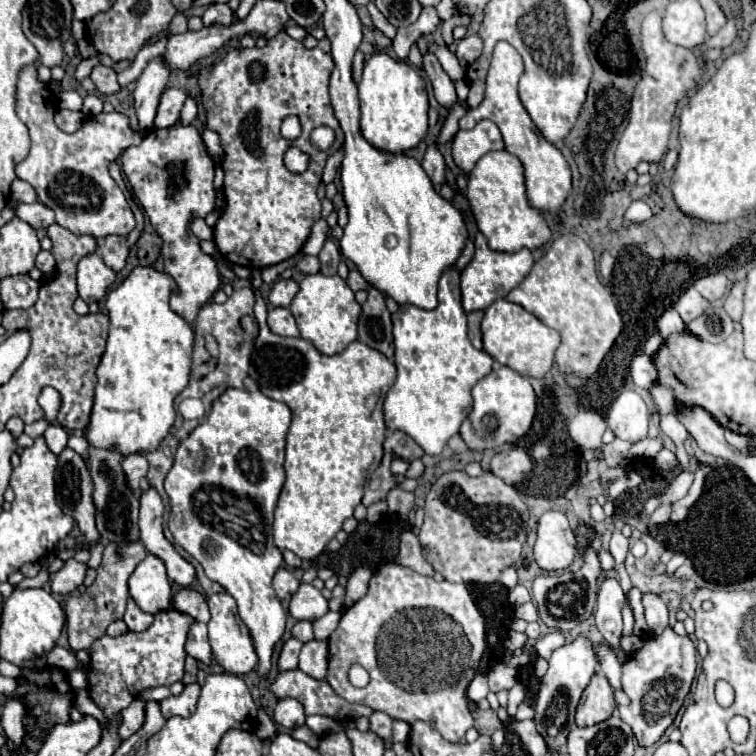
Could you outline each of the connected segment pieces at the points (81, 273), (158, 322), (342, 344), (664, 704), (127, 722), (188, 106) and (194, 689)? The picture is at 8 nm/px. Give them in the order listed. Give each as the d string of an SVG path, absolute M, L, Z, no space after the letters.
M97 253L85 255L79 261L77 269L77 289L79 297L87 303L99 301L107 295L109 287L115 281L115 271L109 269Z
M137 265L125 281L121 281L107 295L107 311L109 311L109 339L103 359L97 369L97 387L95 401L91 411L91 421L85 431L85 439L91 445L119 445L123 455L135 451L153 451L161 443L161 439L169 433L175 421L173 399L187 387L191 361L193 361L193 343L195 333L193 327L169 307L171 293L177 293L177 285L165 271L157 271L155 267Z
M305 275L299 283L299 293L291 303L291 313L297 321L301 337L311 341L315 349L323 355L341 353L351 341L357 339L357 321L361 315L361 305L355 301L355 293L339 275Z
M667 627L661 635L647 635L645 647L629 655L627 663L623 663L621 683L623 691L631 699L631 705L619 707L621 719L633 729L637 741L645 747L655 745L665 729L673 723L677 711L681 709L691 681L695 677L697 667L697 649L693 641L685 635L679 637L671 627Z
M135 699L131 703L131 709L123 711L123 725L119 727L119 737L129 739L133 733L137 733L145 723L145 699Z
M189 97L187 101L185 101L185 105L183 105L183 109L181 109L181 121L187 125L187 123L191 123L193 119L195 119L195 115L197 115L197 101L193 99L193 97Z
M189 683L189 685L183 689L181 695L163 699L163 701L159 703L163 717L165 717L165 719L171 719L171 717L191 717L191 715L195 713L195 707L197 707L199 691L201 691L201 685L199 685L199 683Z

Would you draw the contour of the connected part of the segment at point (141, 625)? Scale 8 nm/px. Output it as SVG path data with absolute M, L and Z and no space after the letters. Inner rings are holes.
M129 597L129 601L127 601L127 611L125 611L125 619L123 619L123 621L127 623L129 631L143 631L143 629L147 629L147 627L151 625L153 615L141 611L141 609L137 607L137 603Z

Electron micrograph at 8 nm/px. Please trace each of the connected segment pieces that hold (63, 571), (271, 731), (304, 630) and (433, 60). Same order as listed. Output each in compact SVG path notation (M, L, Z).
M67 559L65 565L51 577L51 589L53 593L69 595L75 589L83 585L85 573L87 573L87 563L79 563L77 559Z
M259 711L259 715L257 715L257 731L255 731L255 735L259 737L259 739L271 739L271 737L275 737L277 735L277 727L275 727L275 723L273 723L273 719L265 713L265 711Z
M297 621L293 627L293 637L299 639L301 643L307 643L313 639L313 627L311 621Z
M423 53L423 69L425 69L427 77L431 79L435 99L439 101L441 107L449 109L457 101L455 87L453 87L453 81L449 79L449 75L441 69L441 65L433 53Z

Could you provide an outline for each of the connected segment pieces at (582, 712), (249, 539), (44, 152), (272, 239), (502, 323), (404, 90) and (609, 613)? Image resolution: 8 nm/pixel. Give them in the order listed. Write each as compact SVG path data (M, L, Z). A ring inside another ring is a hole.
M593 675L577 707L577 725L591 727L601 721L607 721L613 709L615 709L615 699L611 685L603 675Z
M231 387L213 403L209 417L181 441L175 463L165 477L165 491L171 501L169 529L175 541L203 565L205 575L219 583L237 601L239 617L247 625L259 657L259 677L269 675L273 647L283 637L283 621L287 621L285 611L271 589L271 579L283 565L283 555L273 543L273 511L285 483L283 461L289 425L291 409L285 403L273 401L261 391L251 393L247 389Z
M25 65L19 71L15 109L19 119L27 125L31 137L31 151L25 161L15 167L19 179L31 183L37 199L55 213L55 221L73 235L91 235L103 239L107 235L127 235L135 227L131 207L123 191L111 179L107 165L115 161L127 147L141 143L141 133L129 127L123 113L99 113L85 120L79 131L65 133L55 121L55 97L51 89L37 77L35 65Z
M279 31L263 49L229 51L215 65L199 71L207 127L221 133L225 149L225 211L213 227L213 241L227 261L263 269L291 259L303 249L311 227L321 217L317 187L329 153L313 147L309 135L313 129L327 125L339 135L339 145L343 143L343 131L333 115L327 91L331 69L333 57L327 37L315 49L307 49L301 41ZM289 115L301 121L301 135L293 141L279 133L281 121ZM291 145L311 155L305 173L285 169L283 151Z
M499 299L485 309L481 321L483 331L483 349L501 365L507 365L521 373L523 377L543 379L545 373L553 367L553 355L559 347L559 333L545 323L541 323L533 313L525 311L521 305L507 299Z
M387 53L373 55L363 69L359 81L359 101L361 101L361 135L375 147L393 155L405 153L417 147L427 135L427 91L421 73L407 65L405 61L391 59Z
M601 579L599 593L597 593L597 627L605 641L611 647L617 647L621 641L623 621L621 621L621 607L625 605L625 595L617 579Z

